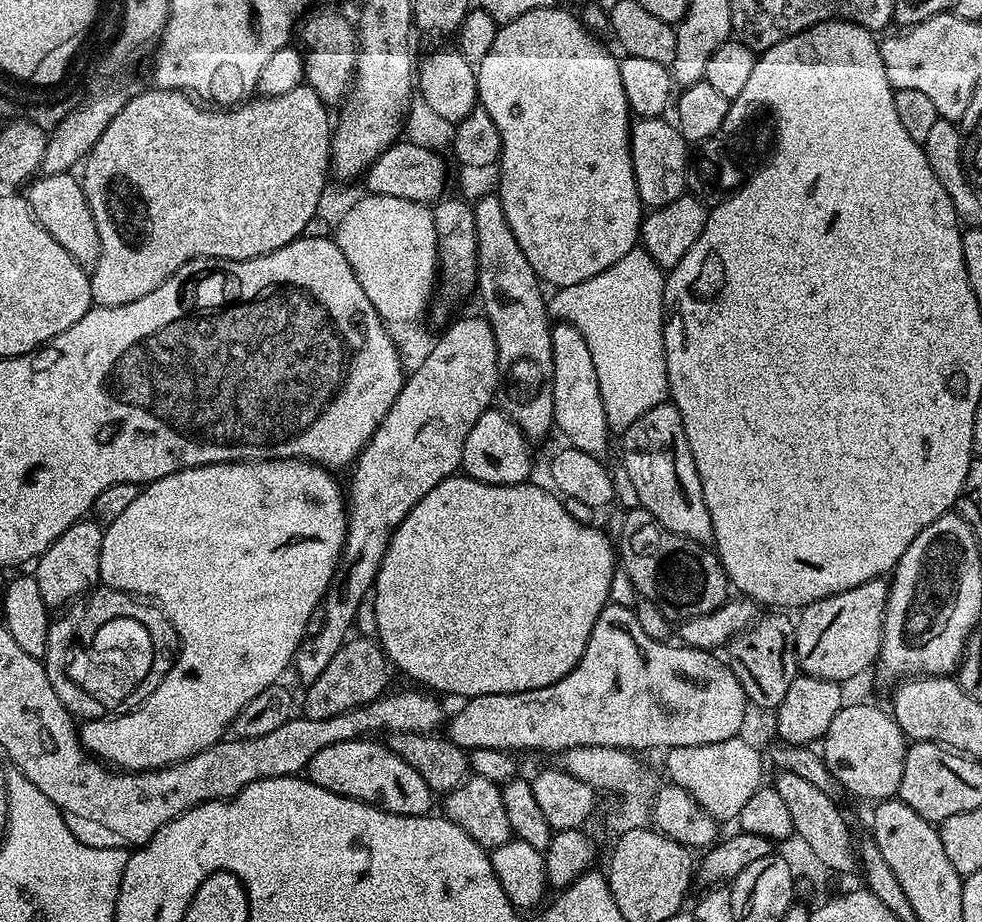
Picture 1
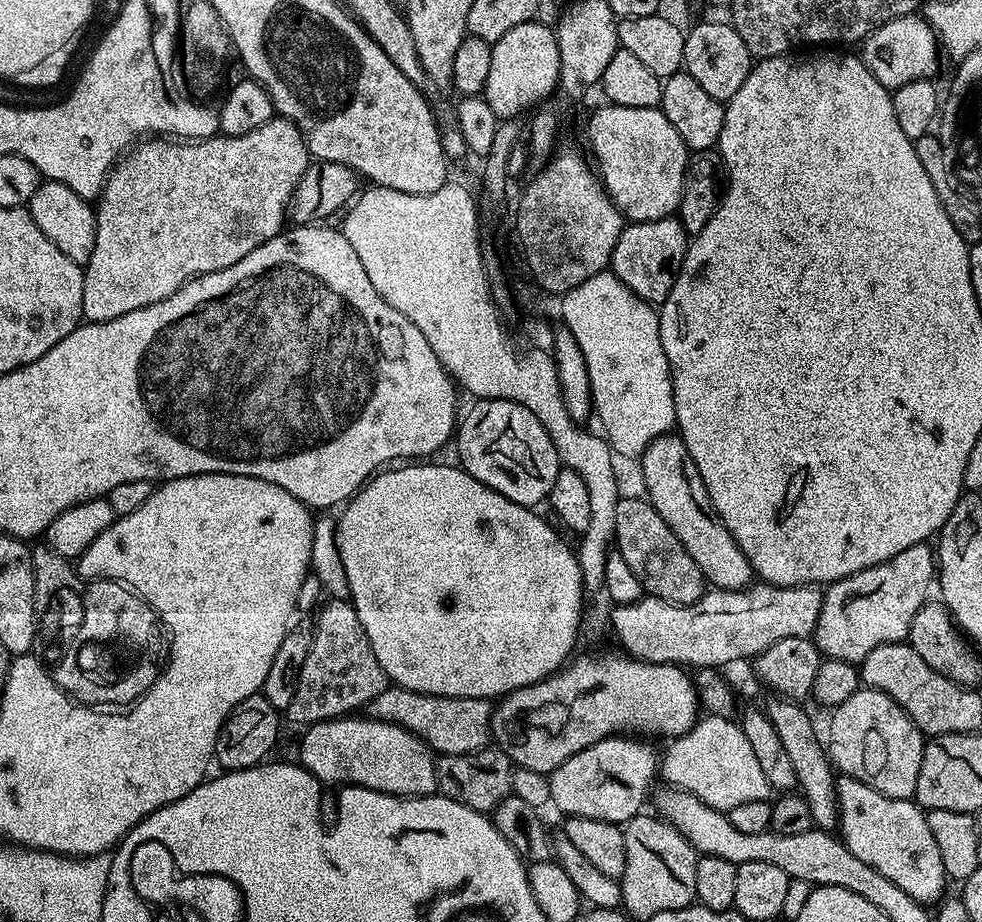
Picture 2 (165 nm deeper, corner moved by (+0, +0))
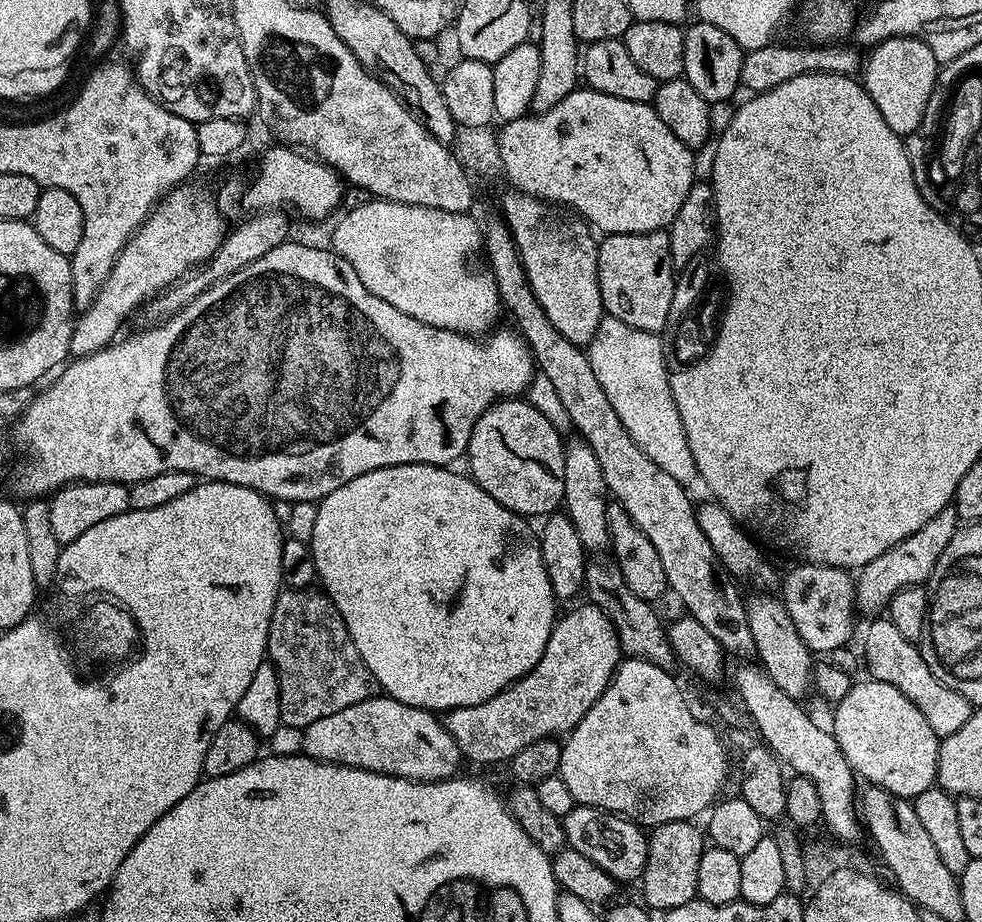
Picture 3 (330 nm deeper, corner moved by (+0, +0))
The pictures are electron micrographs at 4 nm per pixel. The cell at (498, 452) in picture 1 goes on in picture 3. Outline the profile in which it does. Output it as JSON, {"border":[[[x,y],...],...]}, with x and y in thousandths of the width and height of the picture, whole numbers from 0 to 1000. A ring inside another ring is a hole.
{"border":[[[514,432],[499,439],[483,458],[475,491],[476,511],[499,540],[520,555],[535,562],[557,562],[574,546],[575,483],[571,469],[537,433]]]}

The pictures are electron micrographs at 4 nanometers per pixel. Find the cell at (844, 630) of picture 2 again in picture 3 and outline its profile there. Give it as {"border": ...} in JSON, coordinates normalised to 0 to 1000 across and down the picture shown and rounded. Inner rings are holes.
{"border":[[[968,549],[961,551],[954,560],[947,562],[947,566],[939,570],[939,575],[927,579],[927,584],[914,588],[909,594],[902,597],[902,601],[890,605],[890,610],[875,617],[870,629],[873,661],[877,665],[880,663],[884,670],[891,669],[903,661],[910,644],[914,644],[920,638],[940,634],[949,626],[951,614],[955,614],[955,605],[959,605],[959,597],[963,597],[967,584],[971,584],[975,572],[974,552]]]}

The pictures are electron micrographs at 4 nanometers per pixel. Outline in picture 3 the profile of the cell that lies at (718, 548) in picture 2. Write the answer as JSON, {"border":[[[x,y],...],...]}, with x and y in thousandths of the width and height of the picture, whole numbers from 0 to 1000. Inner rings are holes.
{"border":[[[770,646],[761,652],[762,674],[764,688],[768,688],[770,697],[770,716],[773,723],[778,726],[780,732],[792,744],[792,748],[800,748],[802,755],[819,757],[827,746],[827,727],[829,723],[829,709],[817,696],[804,666],[798,659],[797,650],[788,651],[784,646]]]}

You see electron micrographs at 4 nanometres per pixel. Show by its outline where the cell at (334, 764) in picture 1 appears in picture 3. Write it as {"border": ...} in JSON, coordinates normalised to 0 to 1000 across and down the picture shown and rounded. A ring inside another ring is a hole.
{"border":[[[394,753],[378,755],[373,761],[360,761],[360,766],[352,766],[352,770],[344,770],[344,774],[336,774],[336,779],[324,779],[324,783],[316,783],[310,791],[308,800],[309,819],[319,820],[333,829],[351,829],[357,833],[377,835],[394,842],[404,842],[414,846],[427,846],[430,850],[440,850],[444,846],[458,846],[465,841],[470,830],[468,810],[452,790],[451,780],[435,768],[423,768],[405,761]]]}

